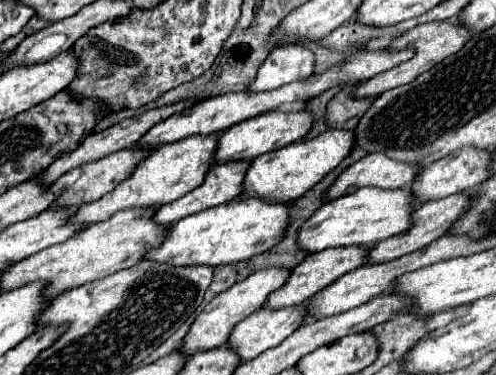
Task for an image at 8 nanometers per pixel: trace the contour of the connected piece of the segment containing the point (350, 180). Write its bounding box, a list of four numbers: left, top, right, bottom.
[325,153,421,201]

